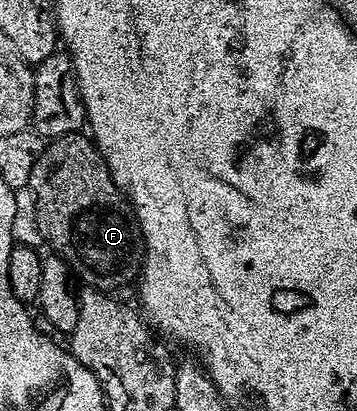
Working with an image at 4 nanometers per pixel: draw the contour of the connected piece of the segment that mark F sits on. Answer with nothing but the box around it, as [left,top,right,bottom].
[27,133,144,293]

